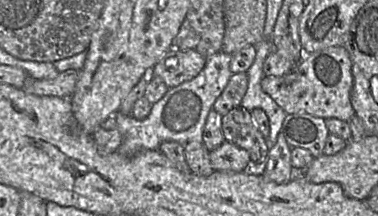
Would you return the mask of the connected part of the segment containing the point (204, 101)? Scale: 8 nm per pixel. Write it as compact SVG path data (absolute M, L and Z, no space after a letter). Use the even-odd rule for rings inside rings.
M219 51L206 59L203 70L193 79L169 88L165 95L152 104L149 115L138 120L132 115L116 112L117 129L122 135L118 151L132 156L142 150L158 150L164 141L175 141L180 145L188 142L203 142L203 131L209 111L225 89L232 75L230 70L232 55Z

